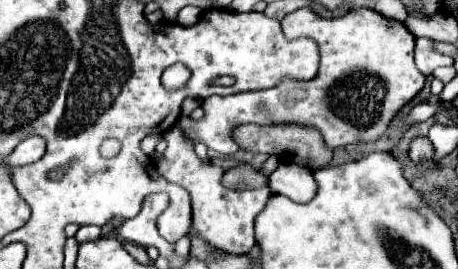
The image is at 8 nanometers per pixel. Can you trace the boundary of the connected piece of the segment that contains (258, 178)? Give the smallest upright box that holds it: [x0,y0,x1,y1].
[221,164,267,188]

